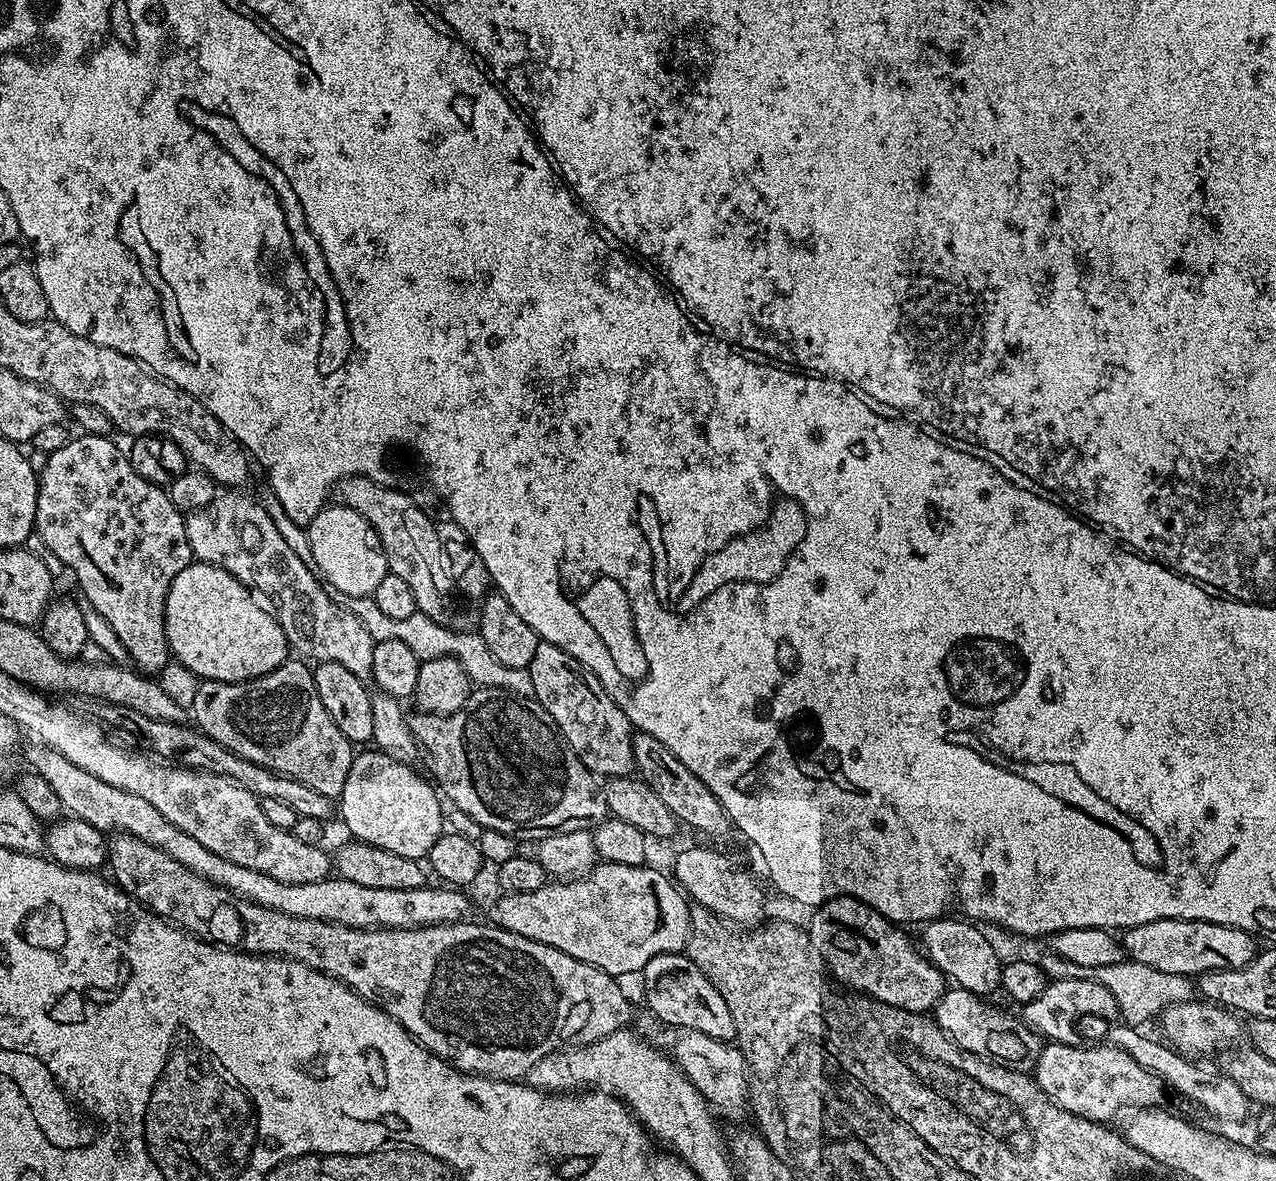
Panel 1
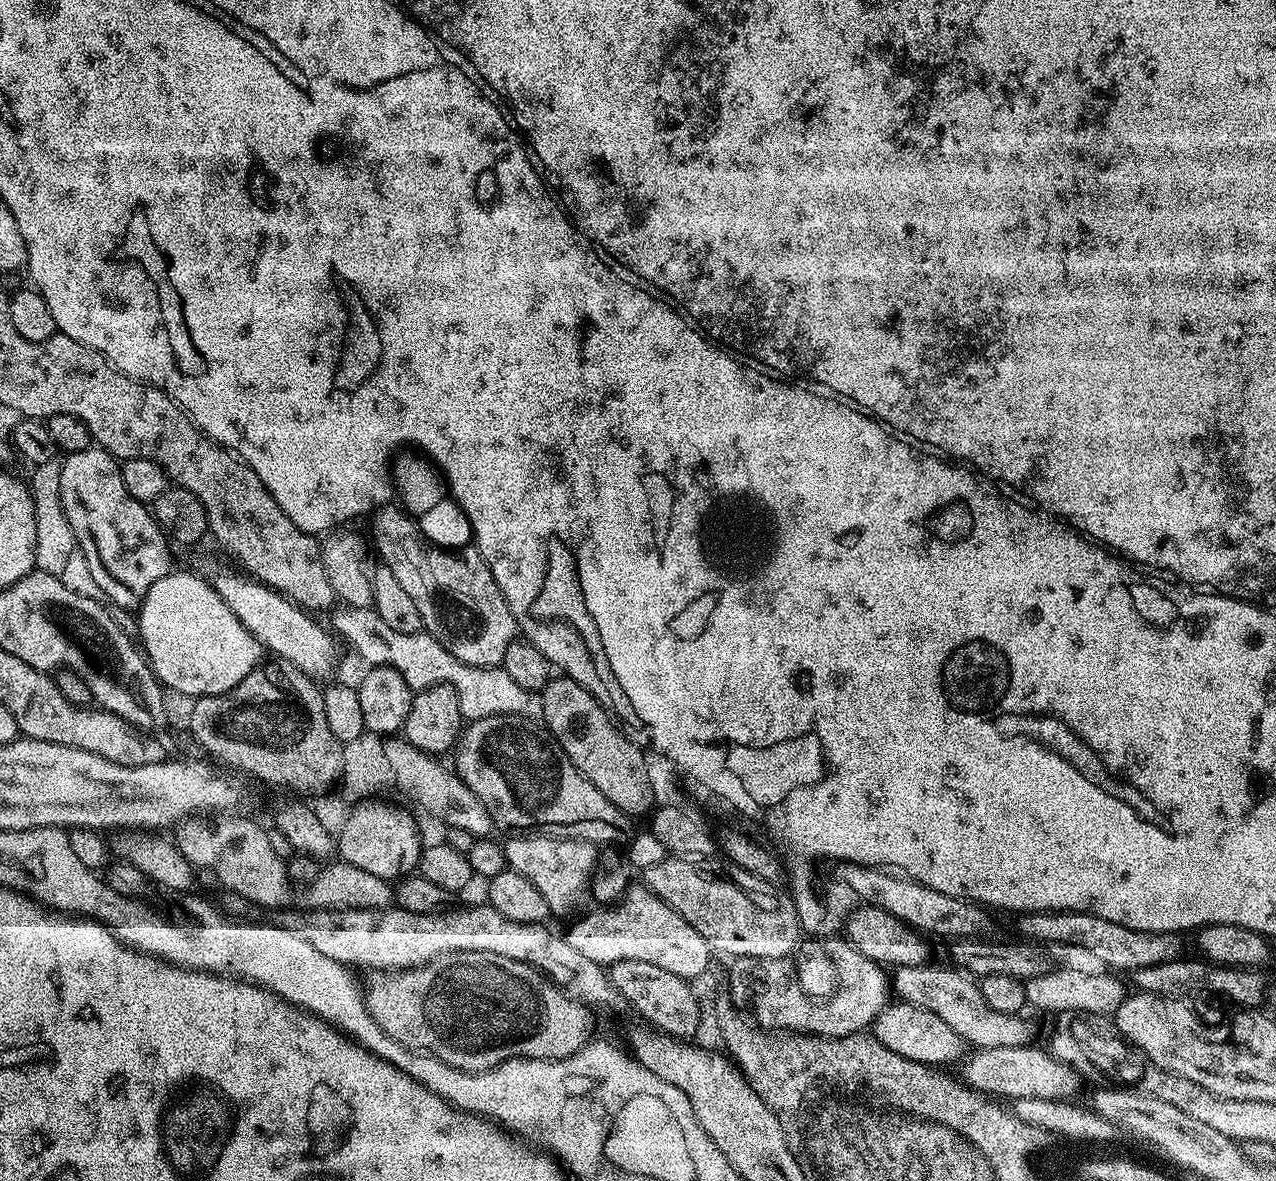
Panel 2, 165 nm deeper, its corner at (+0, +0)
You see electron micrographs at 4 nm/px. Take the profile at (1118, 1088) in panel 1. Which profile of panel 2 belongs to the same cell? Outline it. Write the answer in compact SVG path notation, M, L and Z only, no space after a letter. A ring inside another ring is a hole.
M1025 1046L1011 1048L982 1048L973 1051L972 1057L964 1064L963 1083L969 1088L977 1088L993 1098L1009 1096L1012 1102L1022 1098L1046 1098L1047 1100L1067 1100L1075 1097L1078 1074L1068 1064L1056 1059L1051 1051Z

